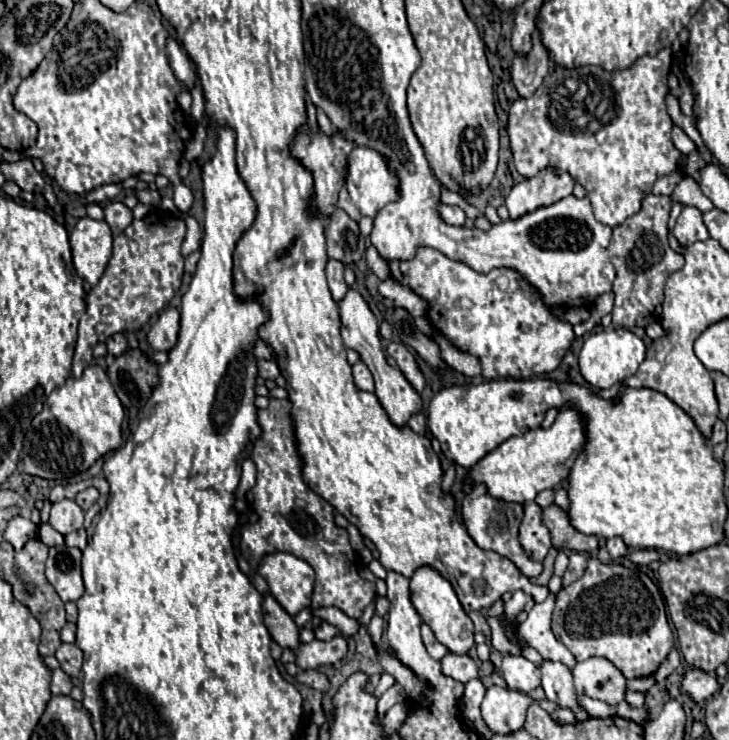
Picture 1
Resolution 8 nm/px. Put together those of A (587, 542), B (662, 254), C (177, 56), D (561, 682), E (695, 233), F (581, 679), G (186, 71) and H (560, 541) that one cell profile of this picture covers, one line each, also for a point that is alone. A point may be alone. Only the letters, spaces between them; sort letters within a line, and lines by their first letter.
A H
B
C G
D
E
F

